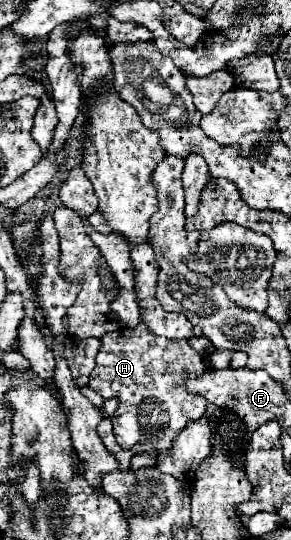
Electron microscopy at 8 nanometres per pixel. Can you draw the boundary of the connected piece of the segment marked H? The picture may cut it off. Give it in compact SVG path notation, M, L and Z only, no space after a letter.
M147 326L119 328L101 338L97 364L89 376L89 388L97 390L103 398L119 398L119 408L113 414L113 432L117 444L129 450L137 444L153 444L157 454L171 450L171 442L187 426L187 422L201 418L207 400L199 394L187 394L187 374L199 376L207 370L199 352L191 350L185 340L171 340L151 334Z

